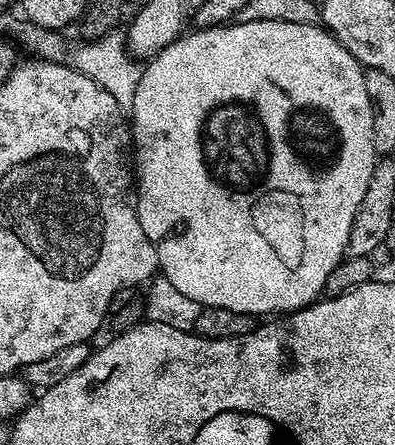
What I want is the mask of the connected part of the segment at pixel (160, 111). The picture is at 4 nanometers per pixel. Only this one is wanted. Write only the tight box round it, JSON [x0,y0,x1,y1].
[130,20,378,317]

